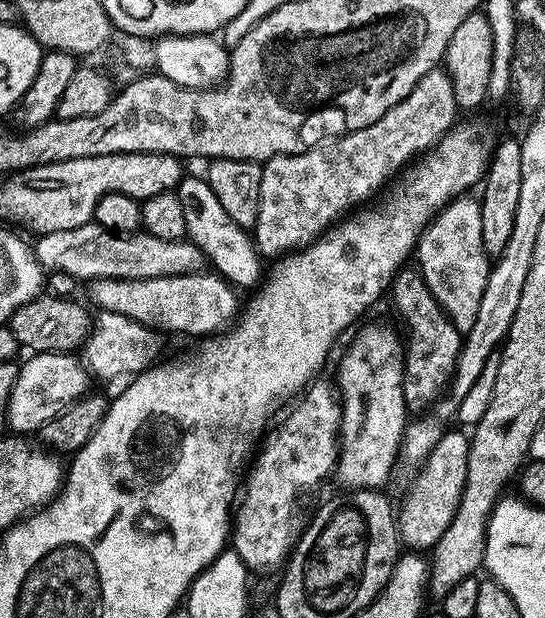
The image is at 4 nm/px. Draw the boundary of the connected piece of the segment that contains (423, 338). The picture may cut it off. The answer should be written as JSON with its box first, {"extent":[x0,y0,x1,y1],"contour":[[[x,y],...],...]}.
{"extent":[391,268,463,414],"contour":[[[402,268],[397,272],[392,280],[391,296],[395,310],[406,326],[403,398],[409,413],[420,414],[431,409],[447,391],[455,372],[463,337],[450,322],[449,316],[442,310],[417,269]]]}

